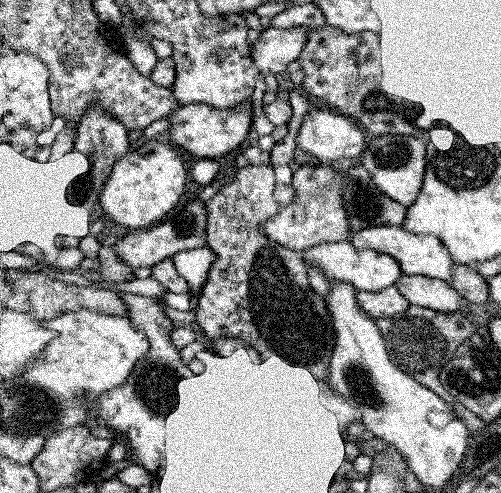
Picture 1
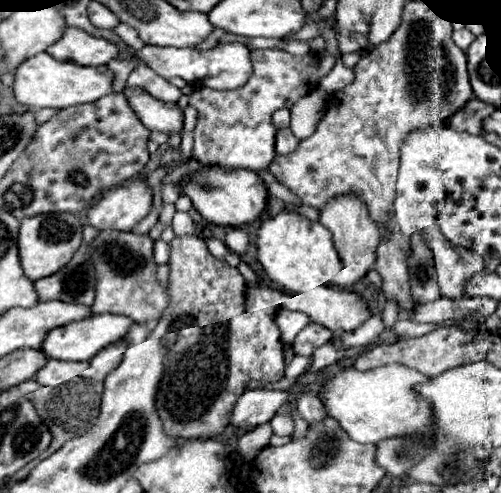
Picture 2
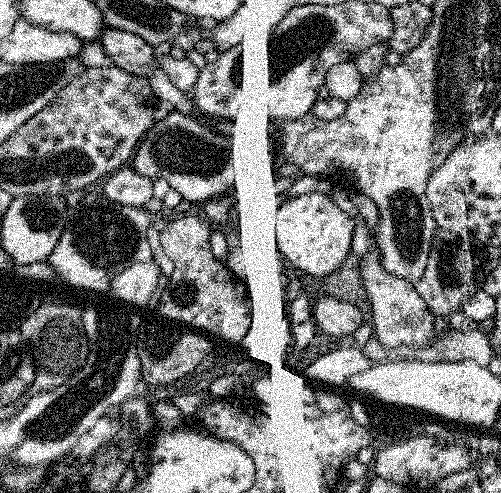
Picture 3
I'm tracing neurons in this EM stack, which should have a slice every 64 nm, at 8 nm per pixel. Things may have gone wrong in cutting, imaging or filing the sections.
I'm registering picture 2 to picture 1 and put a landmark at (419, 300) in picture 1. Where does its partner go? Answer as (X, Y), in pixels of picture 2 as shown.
(30, 373)

